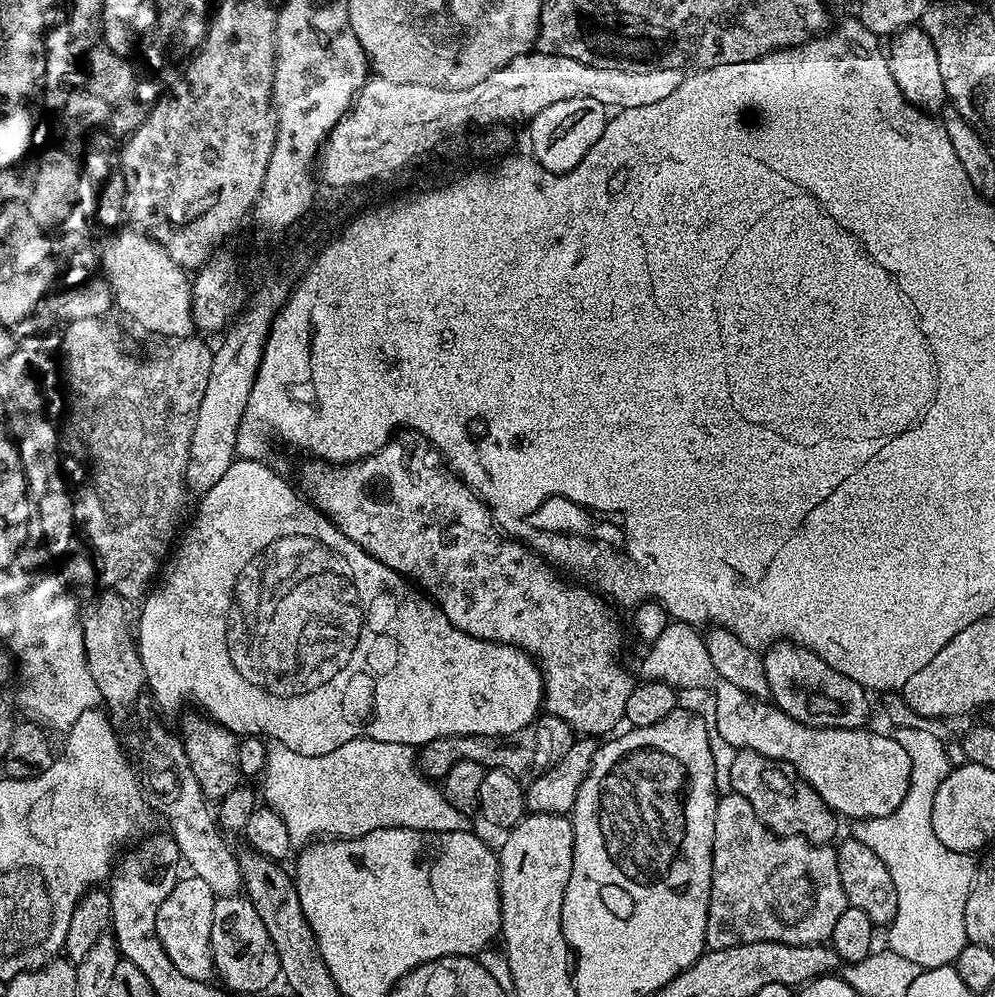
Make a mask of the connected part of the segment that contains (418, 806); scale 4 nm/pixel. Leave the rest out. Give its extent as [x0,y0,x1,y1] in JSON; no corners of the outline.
[263,738,469,846]

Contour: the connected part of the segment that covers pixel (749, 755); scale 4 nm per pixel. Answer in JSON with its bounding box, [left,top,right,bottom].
[730,748,837,845]

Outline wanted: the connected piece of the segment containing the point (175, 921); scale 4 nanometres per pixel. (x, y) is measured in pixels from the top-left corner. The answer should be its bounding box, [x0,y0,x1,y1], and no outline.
[156,874,217,981]

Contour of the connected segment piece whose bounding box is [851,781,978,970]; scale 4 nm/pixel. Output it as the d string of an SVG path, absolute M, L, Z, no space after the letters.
M909 783L909 792L892 814L872 819L857 819L851 835L866 842L890 870L894 890L898 890L898 914L887 925L886 948L916 962L921 970L955 965L958 954L970 943L964 925L966 902L976 883L977 861L966 853L947 849L935 837L931 825L936 784Z

